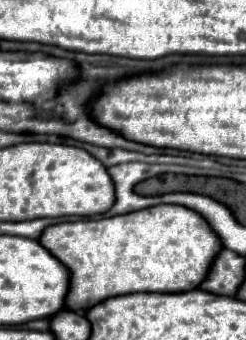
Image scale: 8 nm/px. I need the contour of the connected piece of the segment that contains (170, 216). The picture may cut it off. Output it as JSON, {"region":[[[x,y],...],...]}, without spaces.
{"region":[[[155,205],[109,219],[57,223],[41,233],[39,243],[47,247],[47,251],[53,253],[53,257],[57,257],[69,269],[69,291],[65,297],[65,307],[69,311],[91,309],[95,303],[127,293],[197,289],[199,281],[205,279],[203,275],[209,271],[213,257],[223,249],[221,241],[205,223],[205,219],[199,217],[199,213],[179,205]]]}

